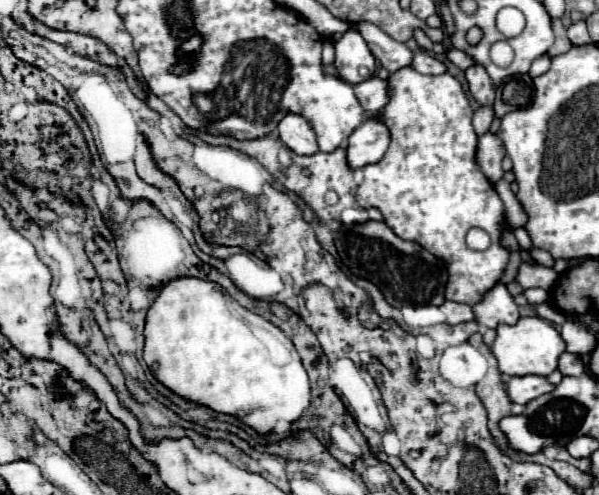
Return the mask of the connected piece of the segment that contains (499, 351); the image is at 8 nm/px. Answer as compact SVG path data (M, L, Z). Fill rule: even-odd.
M521 317L515 325L499 325L497 337L491 345L491 353L499 363L499 371L505 377L523 375L551 375L557 369L557 359L565 351L565 343L559 331L541 317Z

